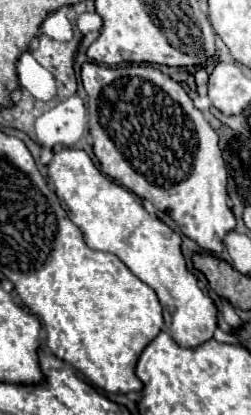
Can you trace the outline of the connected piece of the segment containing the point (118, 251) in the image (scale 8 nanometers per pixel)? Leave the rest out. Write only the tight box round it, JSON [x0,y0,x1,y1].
[47,147,217,347]

